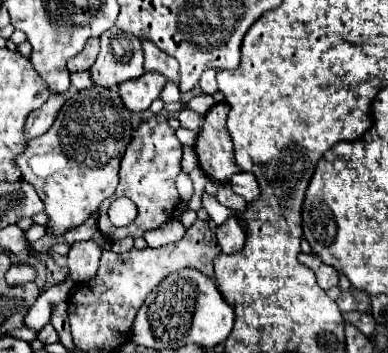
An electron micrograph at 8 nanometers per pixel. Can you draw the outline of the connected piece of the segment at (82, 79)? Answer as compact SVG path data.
M87 71L85 73L71 73L71 85L79 91L79 89L93 87L93 81L91 81L91 75Z

